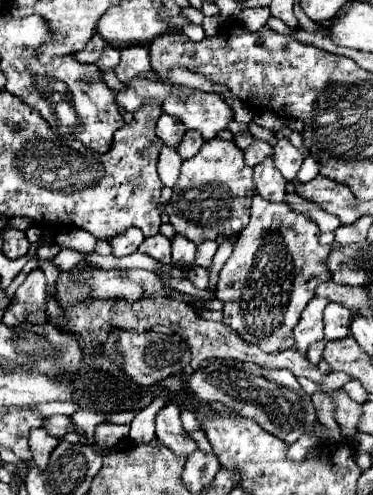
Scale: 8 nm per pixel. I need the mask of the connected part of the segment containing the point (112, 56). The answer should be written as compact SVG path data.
M105 45L103 49L103 55L99 57L99 61L95 63L99 67L99 71L105 71L105 69L111 69L119 63L119 49L113 49L113 45Z

